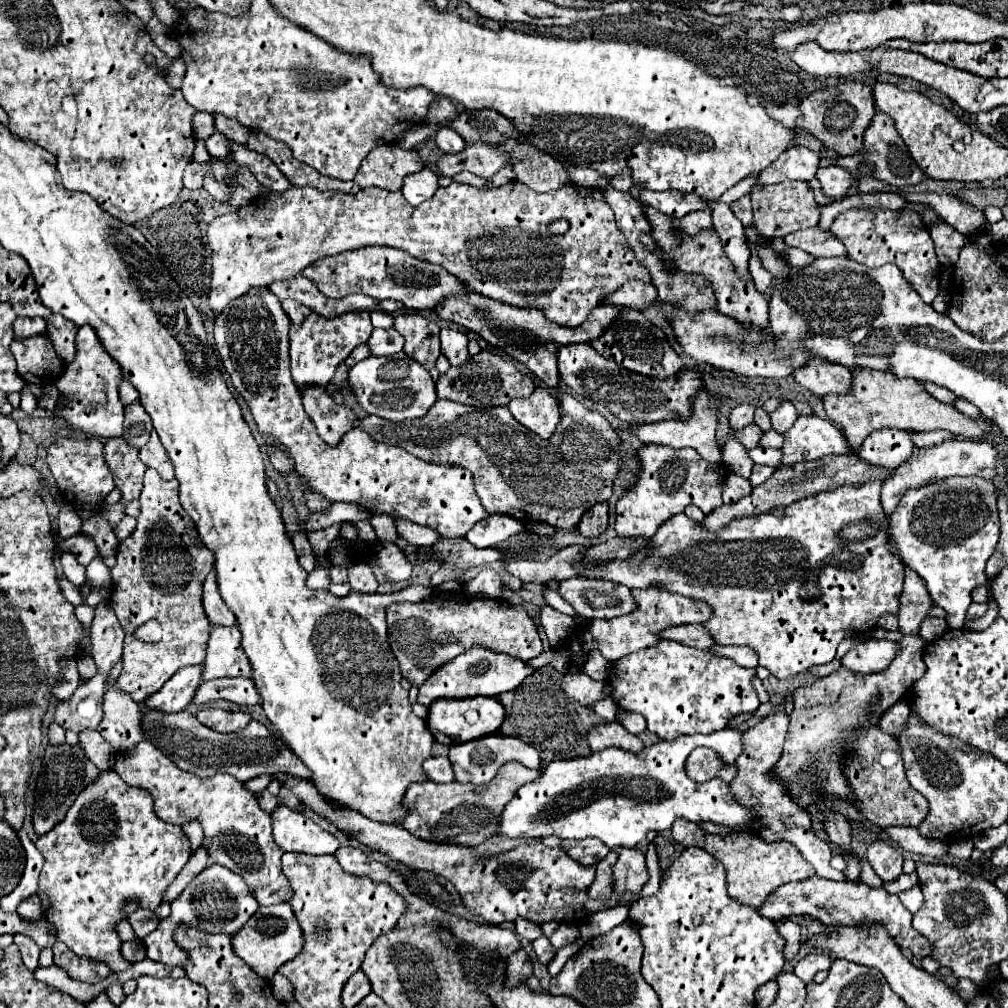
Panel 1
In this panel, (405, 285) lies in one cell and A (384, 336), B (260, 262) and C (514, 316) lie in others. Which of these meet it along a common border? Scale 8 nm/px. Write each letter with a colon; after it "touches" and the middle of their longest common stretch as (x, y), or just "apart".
A: apart
B: touches (400, 250)
C: touches (451, 296)

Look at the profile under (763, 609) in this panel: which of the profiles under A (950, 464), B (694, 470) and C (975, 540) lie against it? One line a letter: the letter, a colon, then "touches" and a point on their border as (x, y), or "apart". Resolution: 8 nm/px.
A: touches (880, 500)
B: touches (664, 523)
C: touches (887, 528)

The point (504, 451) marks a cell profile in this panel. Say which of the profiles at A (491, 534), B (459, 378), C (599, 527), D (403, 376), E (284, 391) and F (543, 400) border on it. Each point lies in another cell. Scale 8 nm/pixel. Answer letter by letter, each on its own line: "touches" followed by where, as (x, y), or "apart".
A: touches (510, 516)
B: touches (471, 405)
C: touches (587, 510)
D: touches (403, 420)
E: touches (430, 461)
F: touches (533, 430)

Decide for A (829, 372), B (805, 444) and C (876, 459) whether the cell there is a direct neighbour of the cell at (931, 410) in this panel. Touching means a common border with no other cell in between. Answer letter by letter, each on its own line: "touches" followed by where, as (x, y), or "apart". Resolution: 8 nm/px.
A: touches (842, 393)
B: touches (842, 432)
C: touches (878, 429)

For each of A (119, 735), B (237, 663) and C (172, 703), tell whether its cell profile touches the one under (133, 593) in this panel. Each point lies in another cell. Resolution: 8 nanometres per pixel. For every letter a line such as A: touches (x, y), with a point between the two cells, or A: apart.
A: touches (127, 694)
B: touches (207, 646)
C: touches (170, 678)

